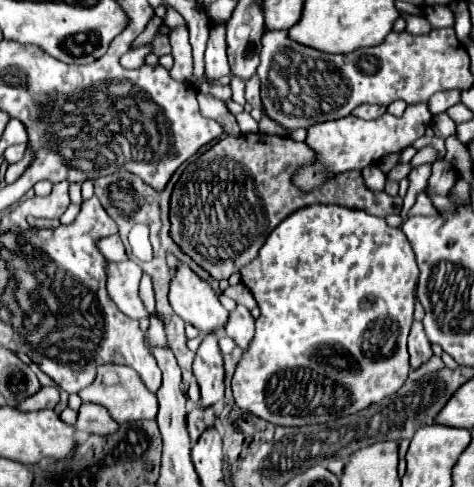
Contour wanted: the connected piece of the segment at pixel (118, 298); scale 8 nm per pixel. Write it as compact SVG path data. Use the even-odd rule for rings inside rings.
M132 260L128 262L108 262L108 294L112 302L130 318L142 320L148 318L148 310L144 308L138 296L138 284L142 270Z

